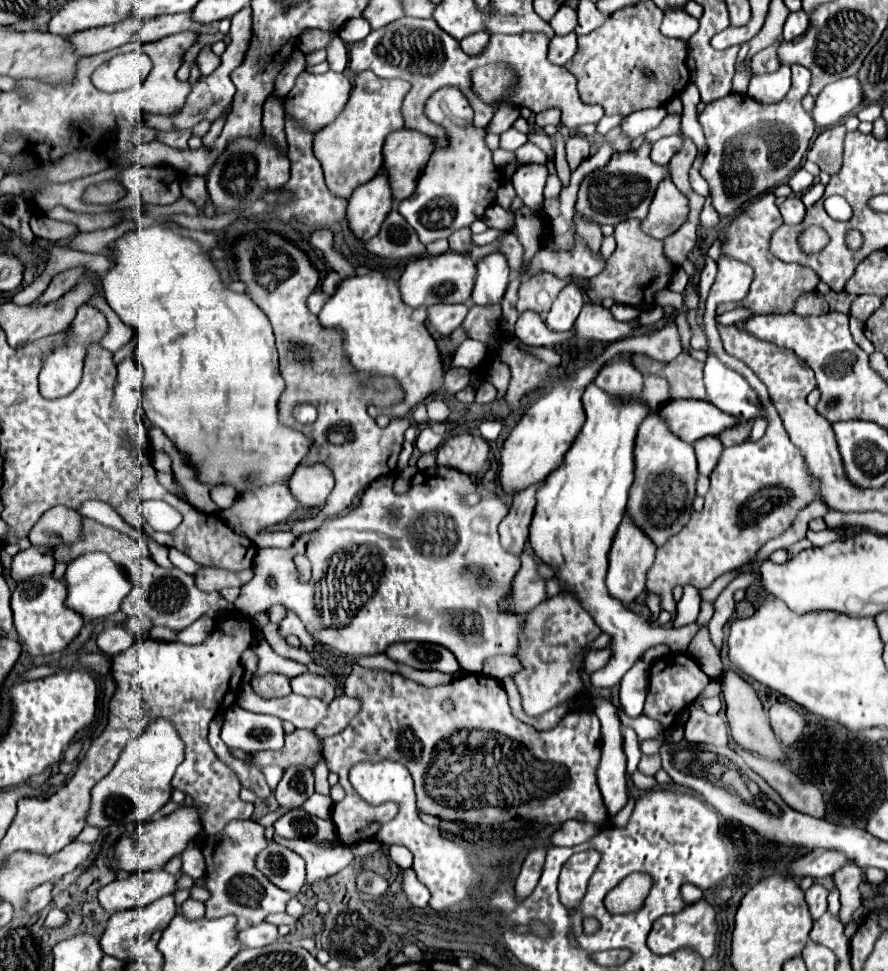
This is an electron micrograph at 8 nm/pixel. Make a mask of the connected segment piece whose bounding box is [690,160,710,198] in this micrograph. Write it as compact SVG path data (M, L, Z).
M698 160L696 164L692 164L692 168L690 168L690 184L692 184L692 188L694 188L696 194L700 194L700 196L706 198L710 192L708 192L708 184L706 184L706 180L704 180L704 178L700 176L700 172L698 172L700 164L702 164L702 160Z

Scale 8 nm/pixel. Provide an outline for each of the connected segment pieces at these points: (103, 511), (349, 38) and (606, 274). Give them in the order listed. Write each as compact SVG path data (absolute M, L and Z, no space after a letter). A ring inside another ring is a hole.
M88 500L88 502L84 502L84 504L78 508L78 512L80 512L82 516L86 516L86 518L92 518L92 520L104 524L104 526L116 528L116 530L120 530L120 532L124 532L124 534L128 534L128 536L132 536L132 538L136 538L136 540L146 540L142 532L138 532L134 526L128 526L128 524L122 520L122 516L120 516L110 504L106 504L106 502Z
M362 16L348 20L348 22L340 28L340 32L338 32L338 36L340 36L346 44L354 44L354 42L366 38L368 34L370 34L370 24L368 24Z
M624 220L614 228L616 238L616 250L608 258L606 270L594 276L588 286L584 288L584 294L592 302L602 302L606 298L612 298L618 304L634 306L638 310L650 310L654 308L654 296L656 292L668 288L672 274L676 270L674 262L664 252L664 242L654 240L652 236L646 236L640 228L640 220Z

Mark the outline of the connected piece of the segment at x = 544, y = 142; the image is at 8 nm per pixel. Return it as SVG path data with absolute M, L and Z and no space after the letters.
M530 132L530 134L528 134L528 140L534 142L538 148L542 148L542 150L548 154L548 160L554 160L554 148L552 148L550 136L546 136L546 134L542 134L542 132Z

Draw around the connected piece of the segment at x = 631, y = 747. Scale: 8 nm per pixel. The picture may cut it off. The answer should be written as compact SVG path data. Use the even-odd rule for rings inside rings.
M622 726L622 734L624 734L624 752L628 756L628 774L632 774L638 768L642 752L640 752L640 746L638 746L636 732L632 728Z

